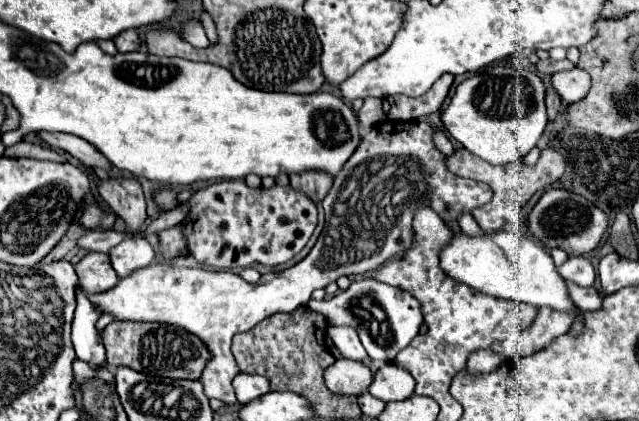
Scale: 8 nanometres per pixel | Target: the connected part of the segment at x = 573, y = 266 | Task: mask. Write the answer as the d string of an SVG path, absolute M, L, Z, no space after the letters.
M570 256L562 266L558 266L558 272L564 280L570 280L578 286L594 286L596 272L592 264L582 256Z

